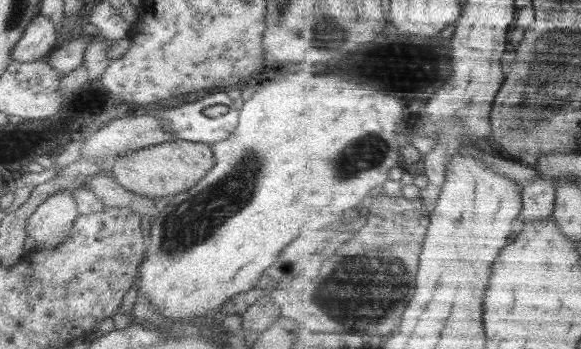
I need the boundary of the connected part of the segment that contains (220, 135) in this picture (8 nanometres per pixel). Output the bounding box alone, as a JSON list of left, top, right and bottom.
[154,93,239,145]

